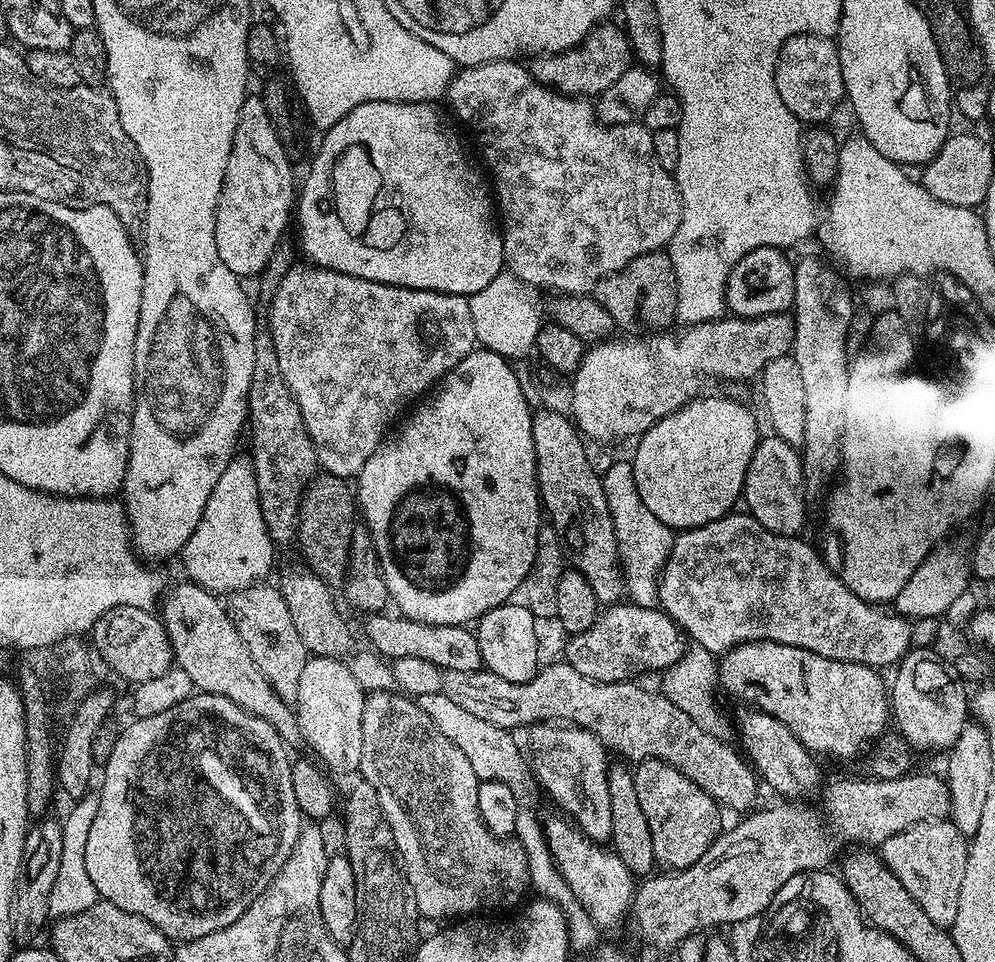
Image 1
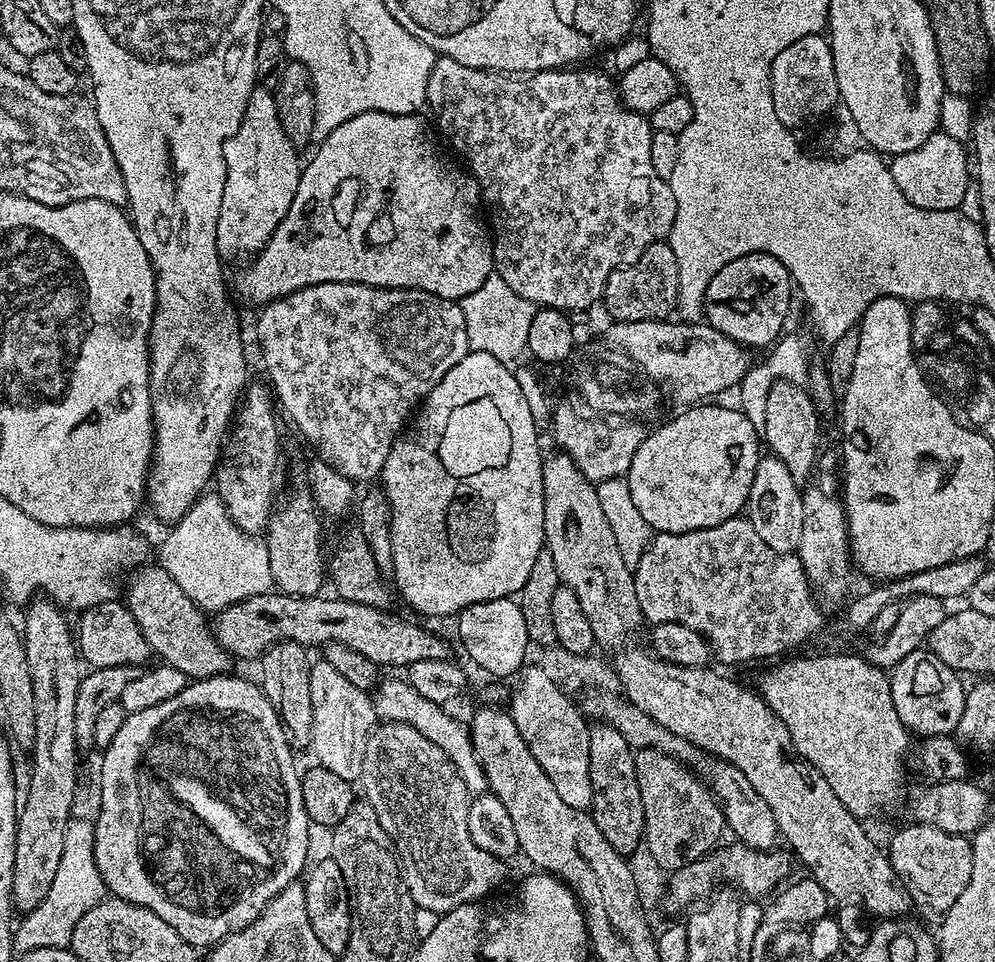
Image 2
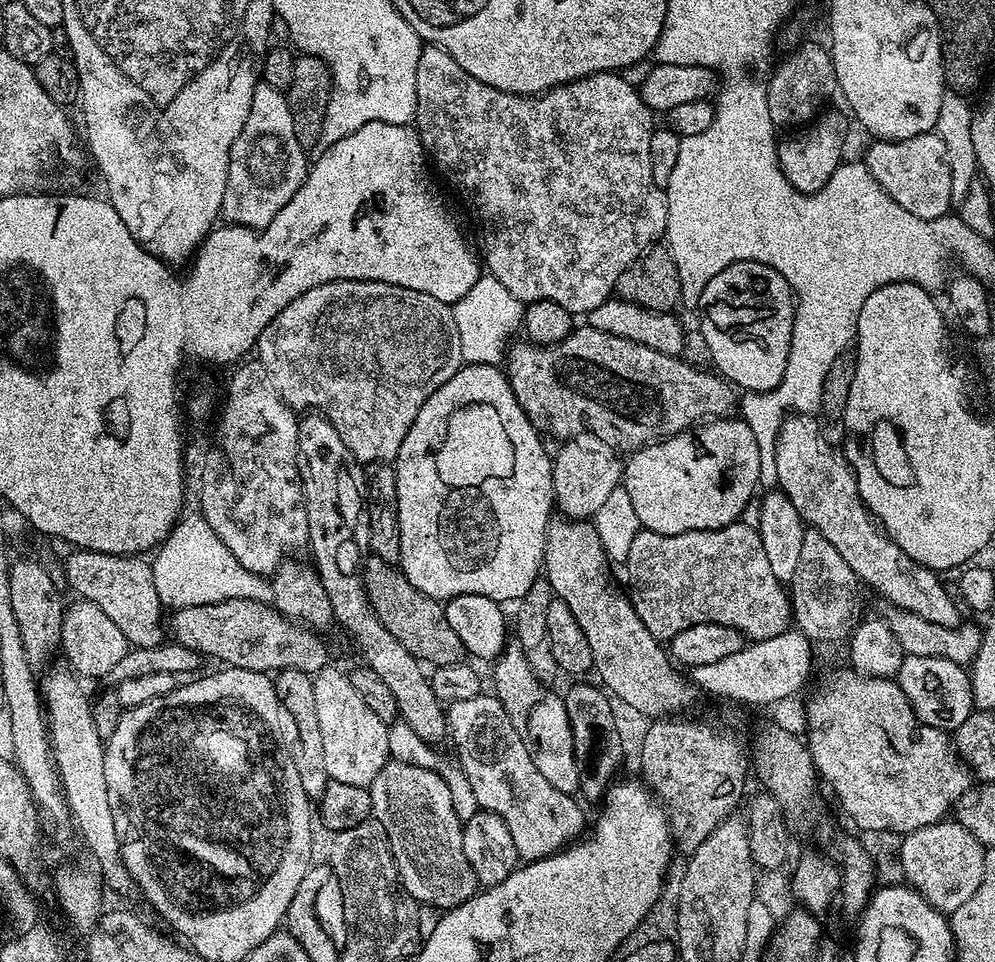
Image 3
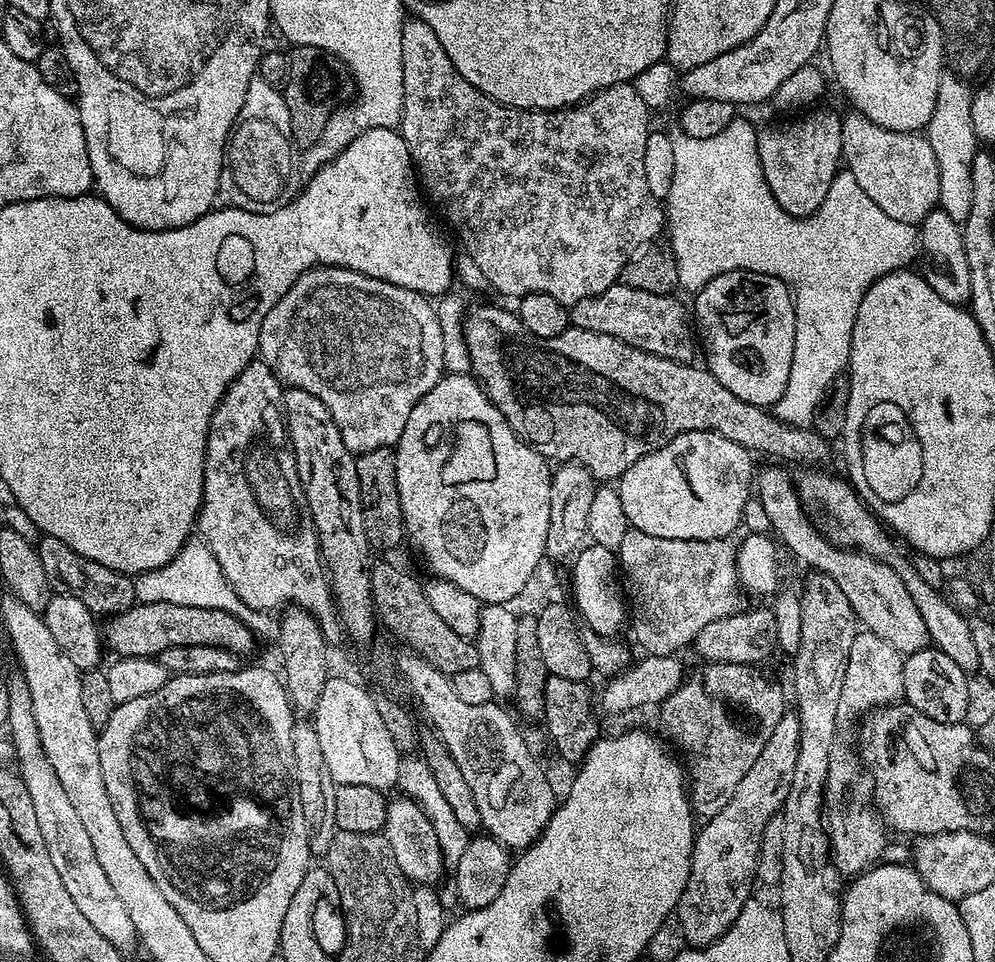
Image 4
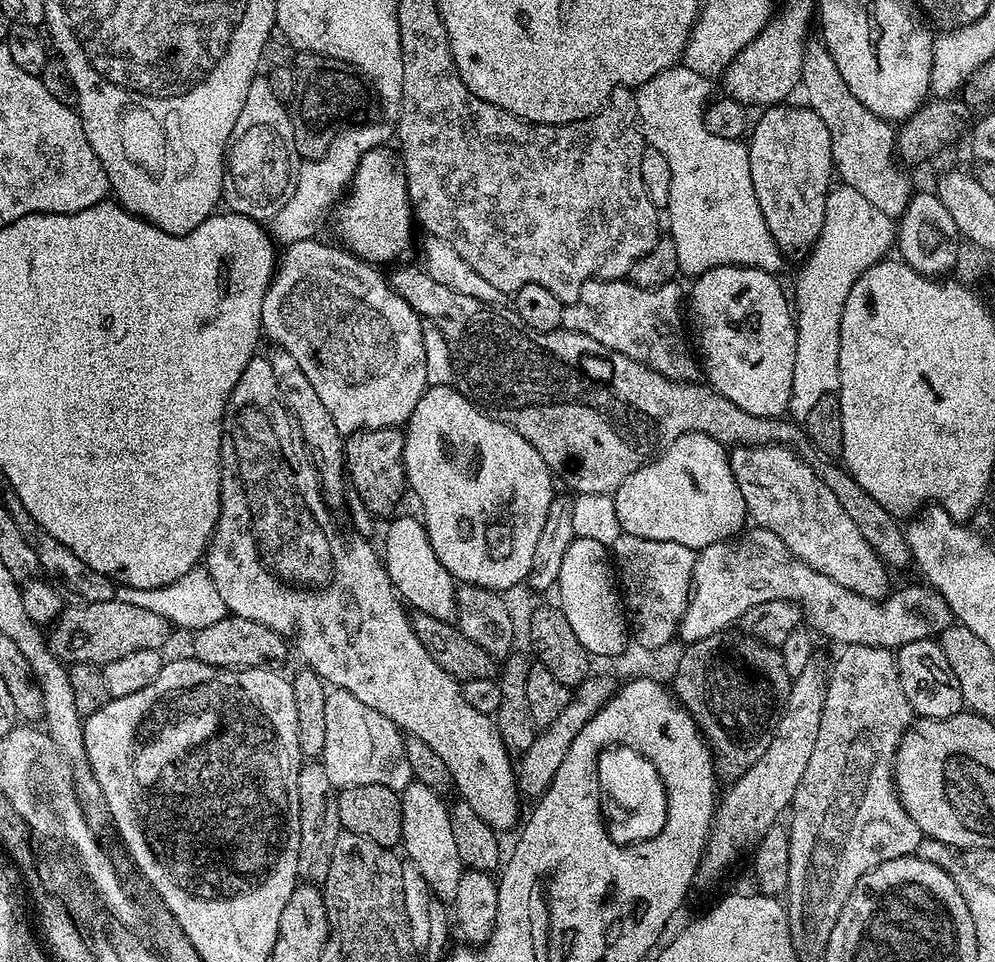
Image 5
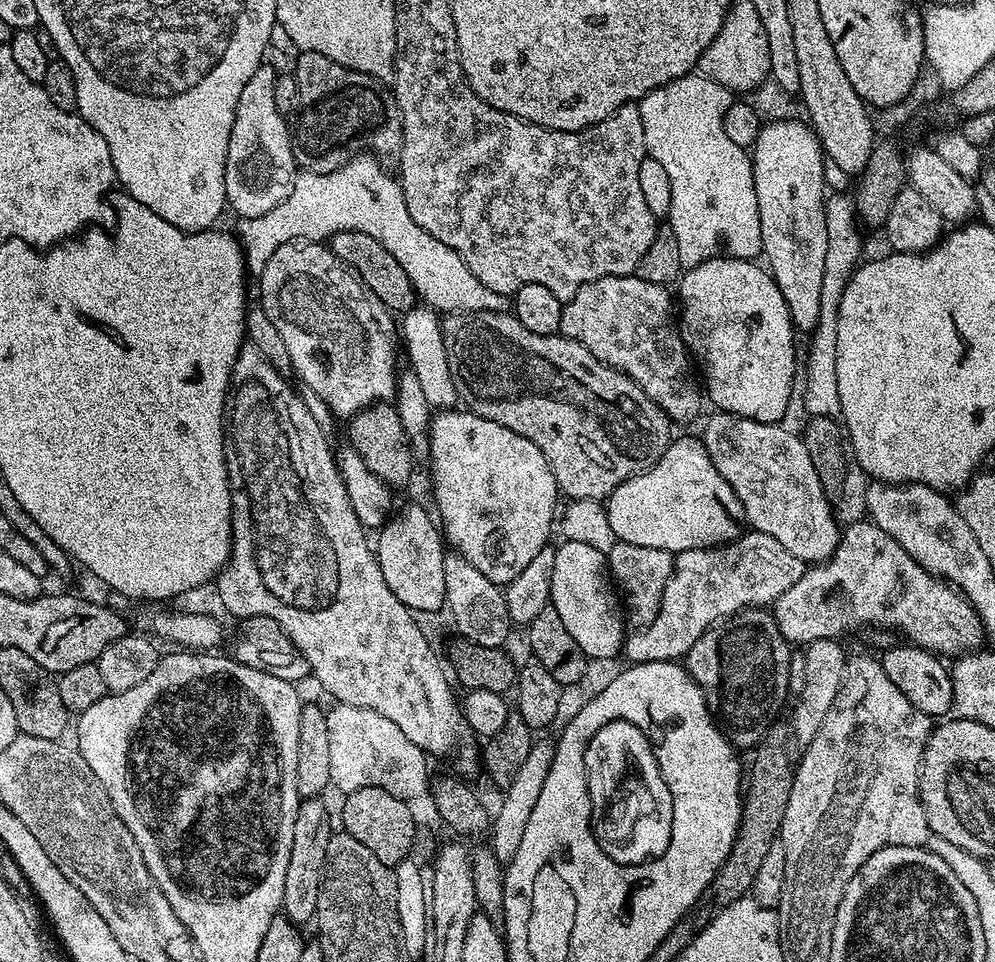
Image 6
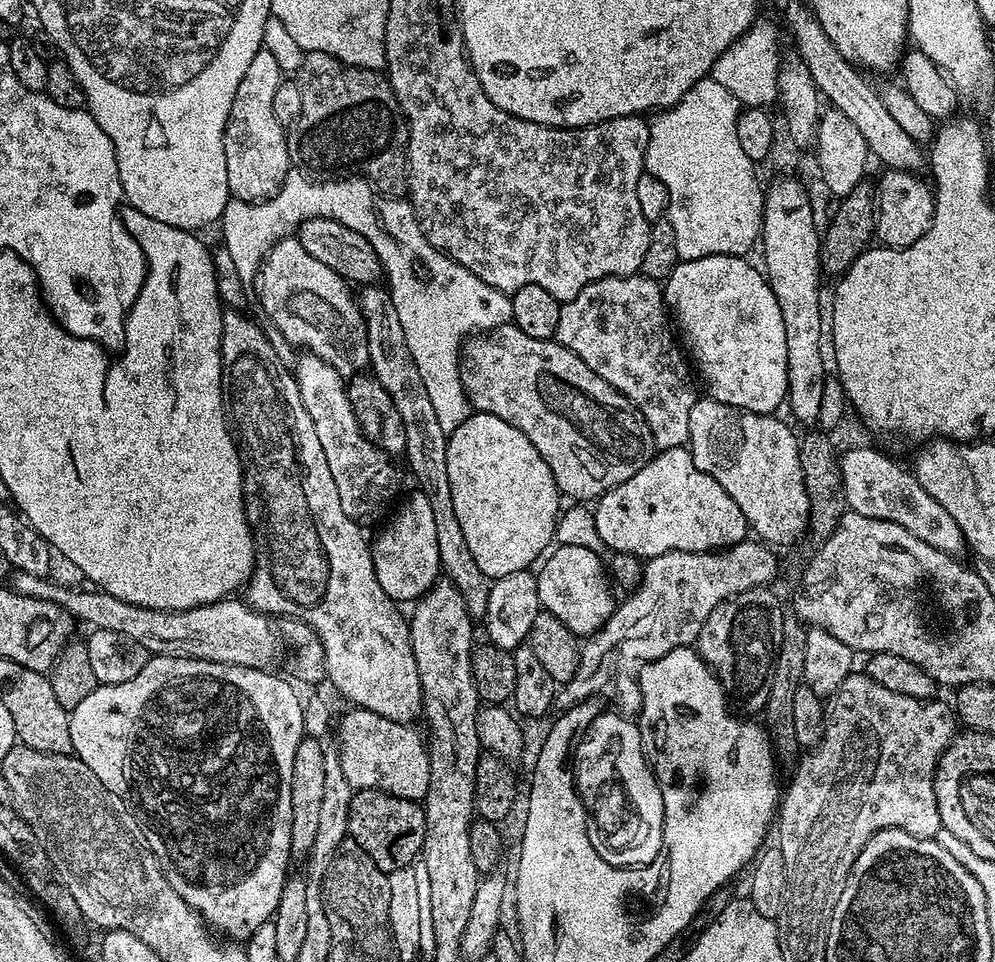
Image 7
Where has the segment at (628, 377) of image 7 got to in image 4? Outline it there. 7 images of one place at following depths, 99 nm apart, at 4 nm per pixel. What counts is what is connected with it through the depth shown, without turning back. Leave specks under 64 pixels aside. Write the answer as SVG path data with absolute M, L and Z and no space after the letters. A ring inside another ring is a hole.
M617 282L602 290L602 294L582 298L582 302L571 305L570 324L573 328L610 334L638 350L686 364L693 359L692 355L698 352L698 348L692 345L694 328L690 323L689 309L687 312L683 302L676 298L672 294L650 294L650 290L634 290L634 286Z

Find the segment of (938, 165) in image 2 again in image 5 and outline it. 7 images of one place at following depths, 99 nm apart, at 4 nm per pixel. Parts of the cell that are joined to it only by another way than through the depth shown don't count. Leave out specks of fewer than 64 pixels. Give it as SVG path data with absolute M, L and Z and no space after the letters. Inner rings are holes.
M809 39L808 48L802 58L800 83L802 92L808 95L807 107L812 108L814 114L818 114L822 122L826 122L826 130L830 130L830 150L835 175L843 183L858 190L862 198L870 201L870 206L878 206L882 214L899 218L912 200L914 187L912 188L898 159L897 129L889 121L878 118L873 112L866 110L866 106L862 106L862 102L858 102L854 94L850 94L850 86L846 86L834 58L830 58L823 39Z

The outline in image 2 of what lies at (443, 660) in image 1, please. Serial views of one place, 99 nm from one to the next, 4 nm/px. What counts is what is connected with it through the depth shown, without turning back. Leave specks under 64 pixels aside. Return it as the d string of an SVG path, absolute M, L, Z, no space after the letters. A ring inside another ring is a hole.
M279 590L264 592L261 596L246 598L219 609L214 616L216 638L236 658L259 658L274 644L292 640L305 646L345 644L358 654L366 654L377 666L407 669L409 664L422 662L422 658L449 659L452 648L436 632L395 616L392 610L375 608L339 598L323 600L323 595L286 596Z

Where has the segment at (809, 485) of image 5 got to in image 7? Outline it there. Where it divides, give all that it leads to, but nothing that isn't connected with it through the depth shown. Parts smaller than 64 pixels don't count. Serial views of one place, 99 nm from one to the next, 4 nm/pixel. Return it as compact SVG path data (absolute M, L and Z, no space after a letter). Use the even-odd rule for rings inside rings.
M700 398L697 399L694 410L690 410L690 426L688 427L687 442L687 447L694 458L694 466L698 466L698 470L710 474L714 478L714 482L718 482L718 486L722 486L722 490L726 490L726 494L730 494L730 498L734 498L734 502L738 502L738 510L742 510L749 529L753 533L757 532L755 535L761 541L767 542L772 546L777 546L776 544L792 544L800 535L805 535L808 532L808 511L810 510L810 502L808 501L806 486L804 485L804 471L800 465L800 440L778 417L779 415L776 414L763 416L757 412L741 412L740 409L734 406L726 406L717 400Z

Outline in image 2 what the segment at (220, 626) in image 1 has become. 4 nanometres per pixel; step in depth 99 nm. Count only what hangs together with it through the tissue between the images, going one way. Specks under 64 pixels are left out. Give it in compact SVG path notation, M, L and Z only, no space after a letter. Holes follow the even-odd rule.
M144 566L133 576L136 577L126 597L128 609L134 614L153 653L157 657L160 655L163 663L182 670L182 674L196 680L205 680L208 676L224 674L231 669L228 667L234 663L233 657L217 640L209 617L208 620L204 617L207 616L205 609L195 604L164 568Z

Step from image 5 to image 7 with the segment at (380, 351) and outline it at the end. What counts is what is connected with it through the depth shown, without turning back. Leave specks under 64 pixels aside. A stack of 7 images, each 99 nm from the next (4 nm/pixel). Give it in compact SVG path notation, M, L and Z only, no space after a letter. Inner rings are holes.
M287 236L285 240L278 241L265 258L264 263L260 265L260 274L258 277L258 289L260 288L260 304L264 307L266 315L272 319L272 324L289 340L292 344L297 344L298 347L304 348L305 353L322 358L322 362L326 362L330 366L334 366L334 370L338 370L341 376L351 378L365 371L368 364L368 338L364 330L364 315L360 313L360 305L357 297L354 295L353 289L350 287L349 281L341 278L338 274L334 274L334 270L330 270L330 266L325 266L324 263L318 262L318 258L314 258L302 246L302 242L295 236Z

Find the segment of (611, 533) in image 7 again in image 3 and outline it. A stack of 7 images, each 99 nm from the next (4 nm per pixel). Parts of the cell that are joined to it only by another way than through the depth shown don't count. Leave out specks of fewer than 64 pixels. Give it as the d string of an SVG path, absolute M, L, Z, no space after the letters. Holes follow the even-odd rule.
M713 418L677 436L645 444L627 460L622 486L634 502L641 529L667 536L737 523L760 483L758 442L742 418Z

